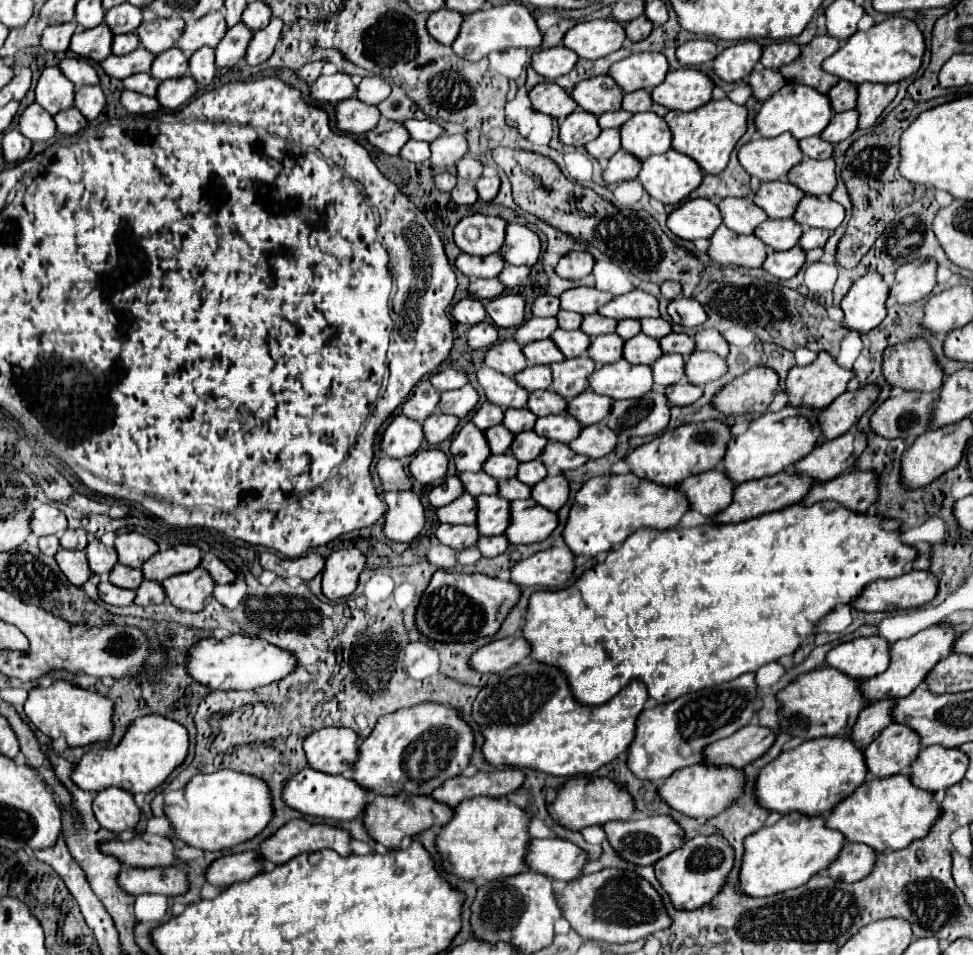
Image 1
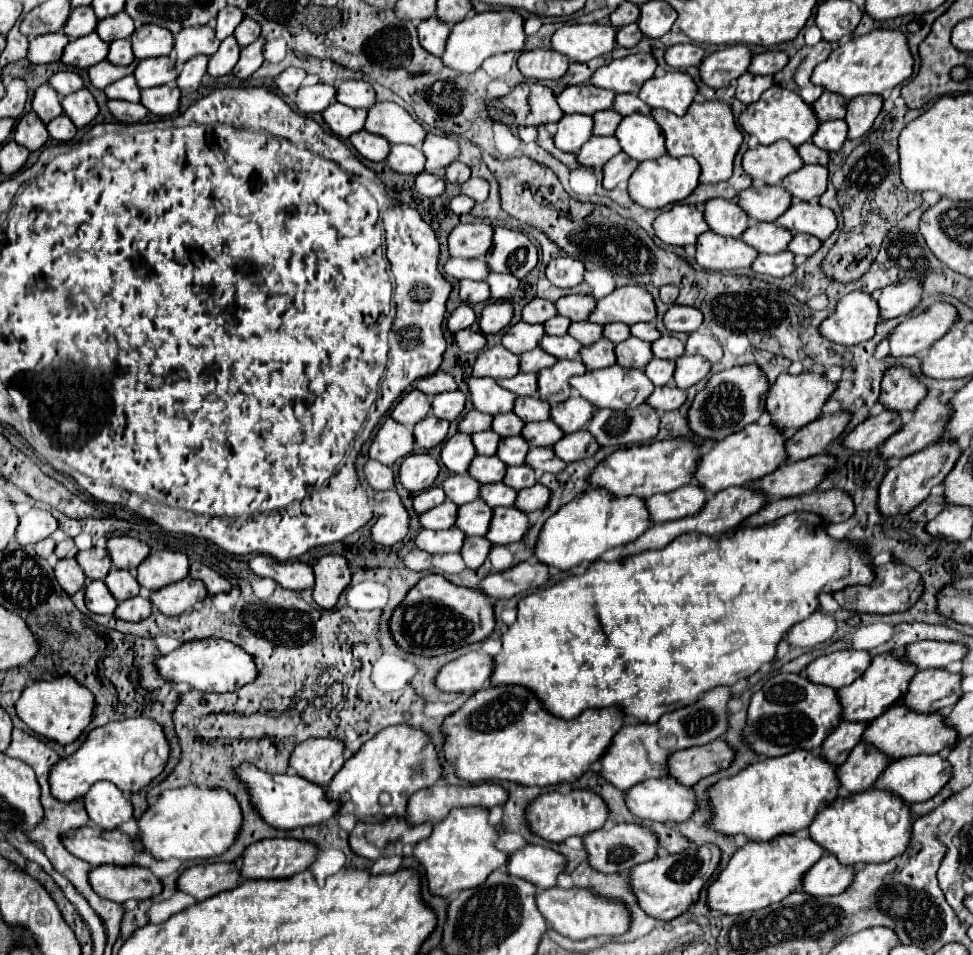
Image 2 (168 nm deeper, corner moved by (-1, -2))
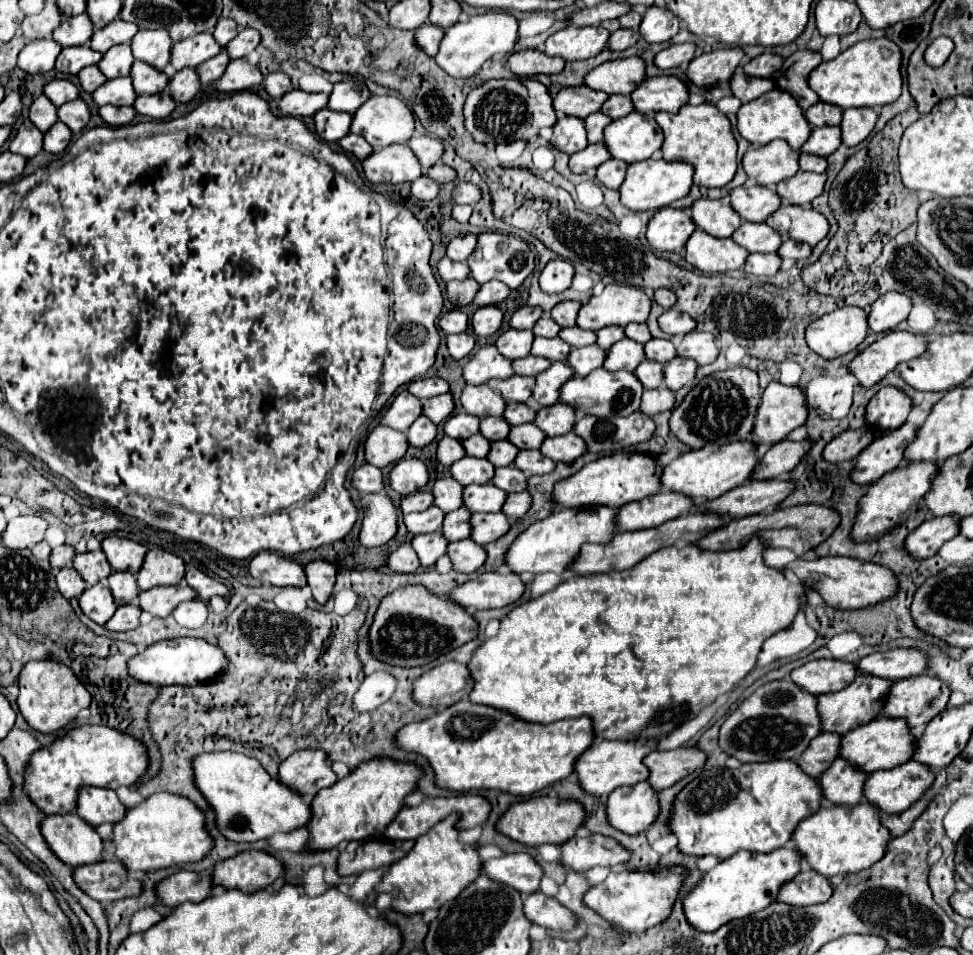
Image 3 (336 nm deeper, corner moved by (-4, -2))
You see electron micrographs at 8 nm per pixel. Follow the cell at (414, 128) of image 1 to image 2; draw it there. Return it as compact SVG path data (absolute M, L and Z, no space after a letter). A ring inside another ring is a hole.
M377 102L367 110L365 130L383 136L389 144L421 146L425 140L423 126L395 102Z

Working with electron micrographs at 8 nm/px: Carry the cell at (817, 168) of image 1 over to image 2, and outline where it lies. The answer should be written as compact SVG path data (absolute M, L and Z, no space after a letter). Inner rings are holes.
M803 166L797 172L785 176L781 180L781 186L793 196L793 200L809 202L825 192L827 180L829 172L825 166Z

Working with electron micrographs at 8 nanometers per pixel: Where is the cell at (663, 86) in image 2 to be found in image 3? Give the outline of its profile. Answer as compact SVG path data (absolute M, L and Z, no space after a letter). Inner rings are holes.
M658 76L646 78L634 92L632 104L636 112L672 112L676 114L680 106L688 102L688 88L680 78Z

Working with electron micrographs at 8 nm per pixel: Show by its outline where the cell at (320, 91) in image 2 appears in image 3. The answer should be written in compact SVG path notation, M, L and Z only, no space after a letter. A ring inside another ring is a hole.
M292 88L280 98L280 110L286 116L314 116L318 110L326 108L328 104L328 94L314 94L314 92L304 92L300 88Z

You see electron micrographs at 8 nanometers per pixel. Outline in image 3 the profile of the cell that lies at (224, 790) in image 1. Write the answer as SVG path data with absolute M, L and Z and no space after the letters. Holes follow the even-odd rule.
M160 792L126 812L126 816L114 826L114 844L116 856L124 862L128 874L140 880L144 872L200 862L212 850L214 838L206 830L204 812L192 800Z

